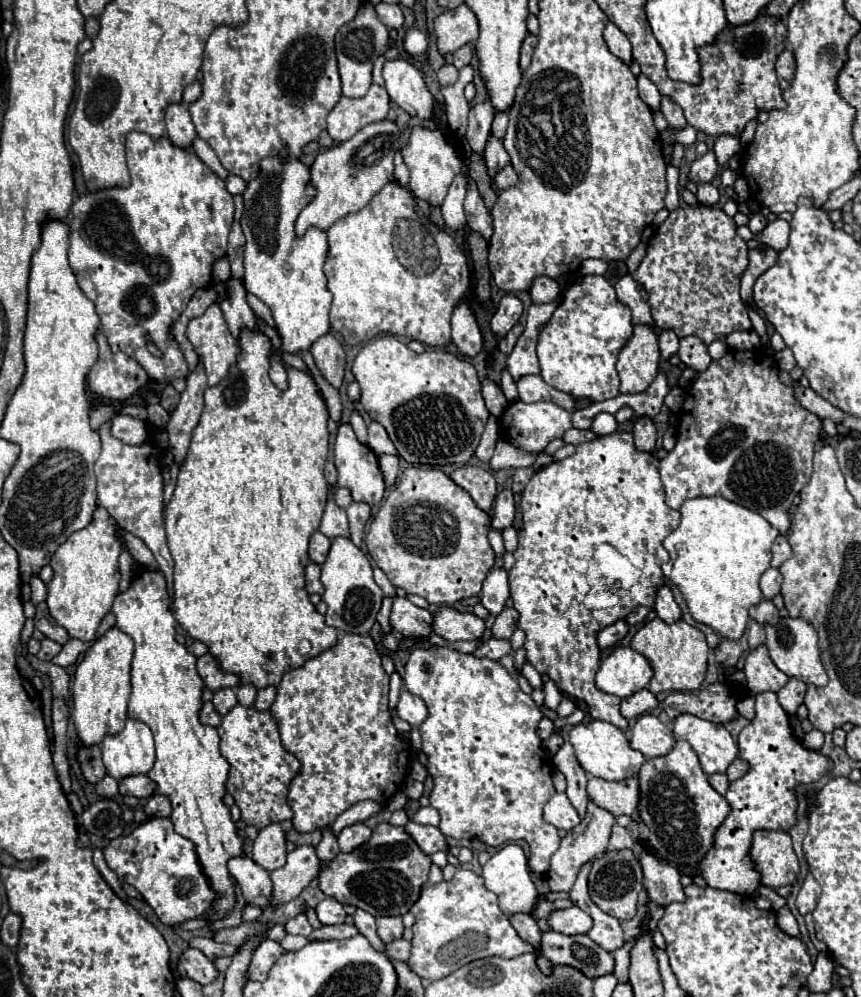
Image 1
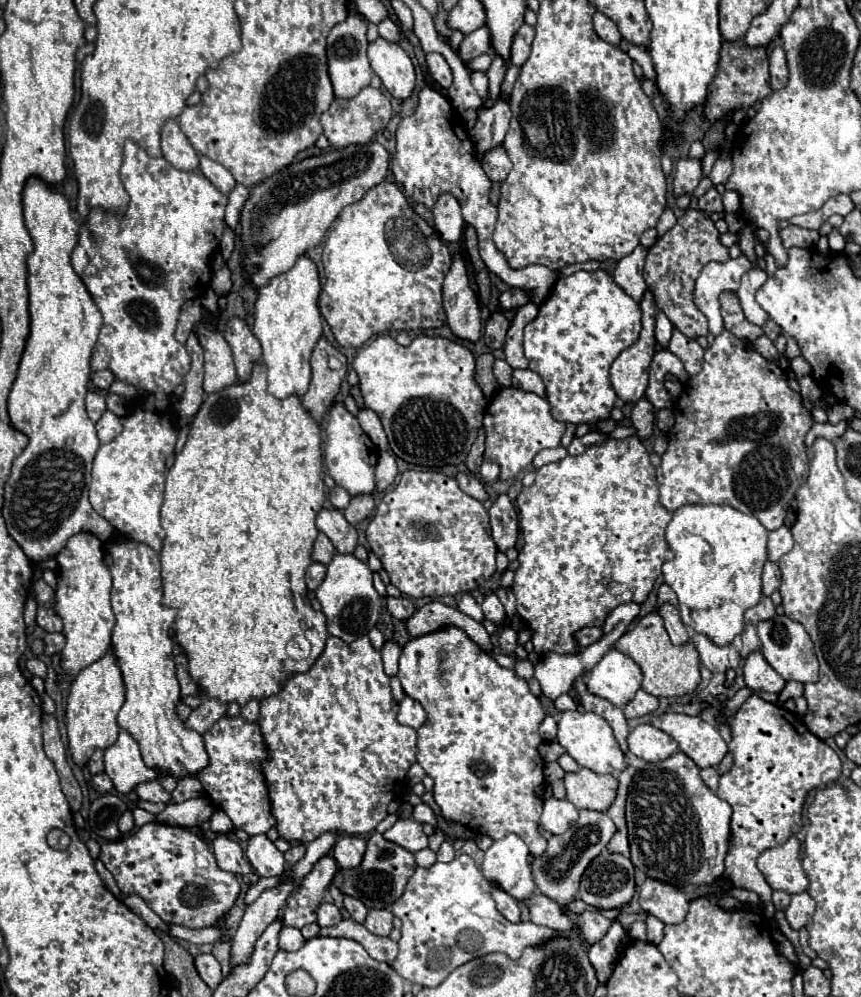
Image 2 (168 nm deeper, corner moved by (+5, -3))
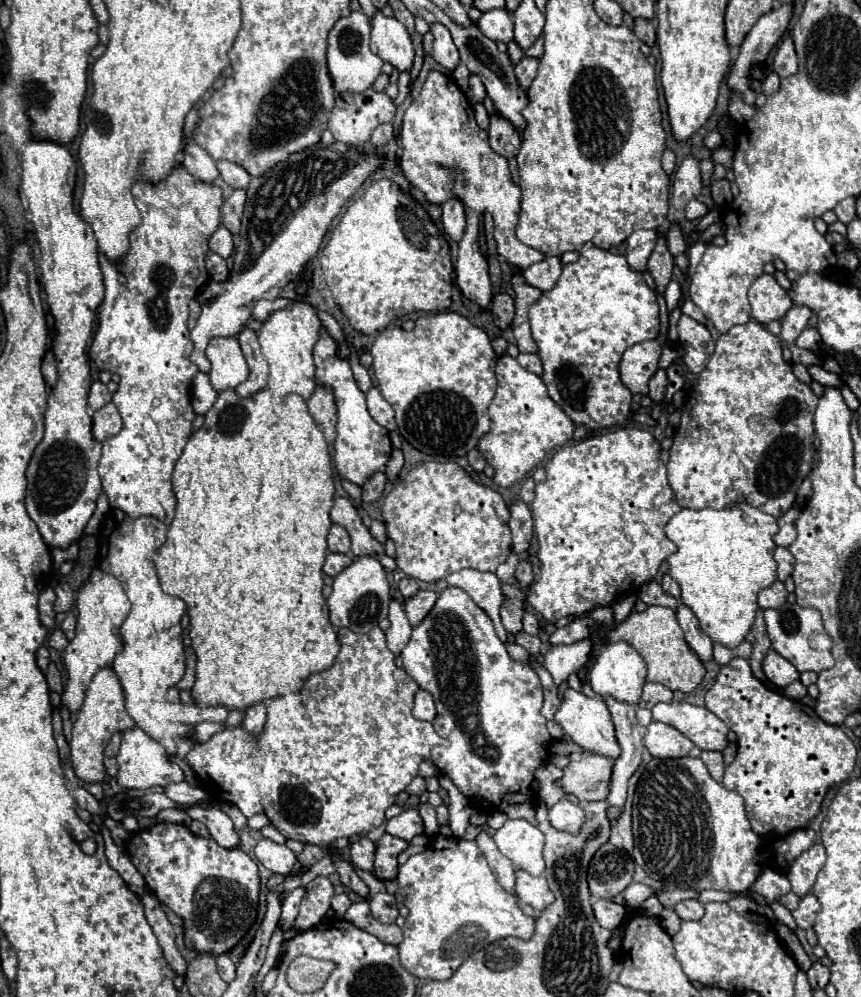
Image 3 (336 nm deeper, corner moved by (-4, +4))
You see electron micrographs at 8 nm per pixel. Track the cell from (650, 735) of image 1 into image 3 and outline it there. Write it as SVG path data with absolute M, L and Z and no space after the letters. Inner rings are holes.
M650 722L646 726L644 744L656 758L682 758L688 756L694 746L682 732L662 722Z

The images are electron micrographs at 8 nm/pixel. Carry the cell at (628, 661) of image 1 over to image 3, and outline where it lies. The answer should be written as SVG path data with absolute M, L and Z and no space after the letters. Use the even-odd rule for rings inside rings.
M610 642L610 644L602 646L602 650L596 656L596 662L590 670L590 684L598 696L602 696L602 698L612 696L626 704L638 704L644 682L646 682L646 664L644 664L642 656L630 644Z

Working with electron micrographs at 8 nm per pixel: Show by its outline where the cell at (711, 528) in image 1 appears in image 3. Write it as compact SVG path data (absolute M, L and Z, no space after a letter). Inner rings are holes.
M734 504L722 510L682 508L676 516L670 518L664 532L678 546L678 550L668 558L668 574L680 584L682 604L686 604L698 616L702 630L714 642L736 648L754 624L758 610L758 592L776 580L776 562L772 558L772 552L776 548L772 536L778 532L776 518L750 504Z

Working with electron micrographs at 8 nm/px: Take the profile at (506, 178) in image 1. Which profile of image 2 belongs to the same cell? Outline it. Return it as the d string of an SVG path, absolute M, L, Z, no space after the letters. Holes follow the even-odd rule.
M503 147L491 149L483 157L483 169L493 183L503 183L511 171L511 159L507 157Z

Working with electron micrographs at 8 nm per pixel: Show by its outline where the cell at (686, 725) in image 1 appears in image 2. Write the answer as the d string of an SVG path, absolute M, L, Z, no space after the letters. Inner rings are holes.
M667 711L663 715L653 715L651 725L671 735L679 749L689 755L699 769L717 767L727 755L727 743L717 727L705 723L701 717Z

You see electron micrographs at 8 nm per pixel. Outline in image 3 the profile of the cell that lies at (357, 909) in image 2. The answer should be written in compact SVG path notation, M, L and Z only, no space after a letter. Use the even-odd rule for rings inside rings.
M378 626L368 634L340 628L338 642L342 650L332 668L312 674L300 692L266 702L268 720L262 736L252 742L248 732L246 738L250 754L246 754L248 764L244 772L248 774L250 786L260 796L262 812L258 814L266 814L270 824L288 840L316 844L324 852L334 854L334 866L342 884L366 898L368 886L360 880L356 868L332 850L332 842L342 836L350 838L366 834L370 828L380 826L386 820L384 812L394 804L396 794L410 784L418 774L420 762L430 758L430 750L436 744L442 744L442 738L430 722L422 722L412 716L418 684L394 664L394 654L388 650L384 632Z

